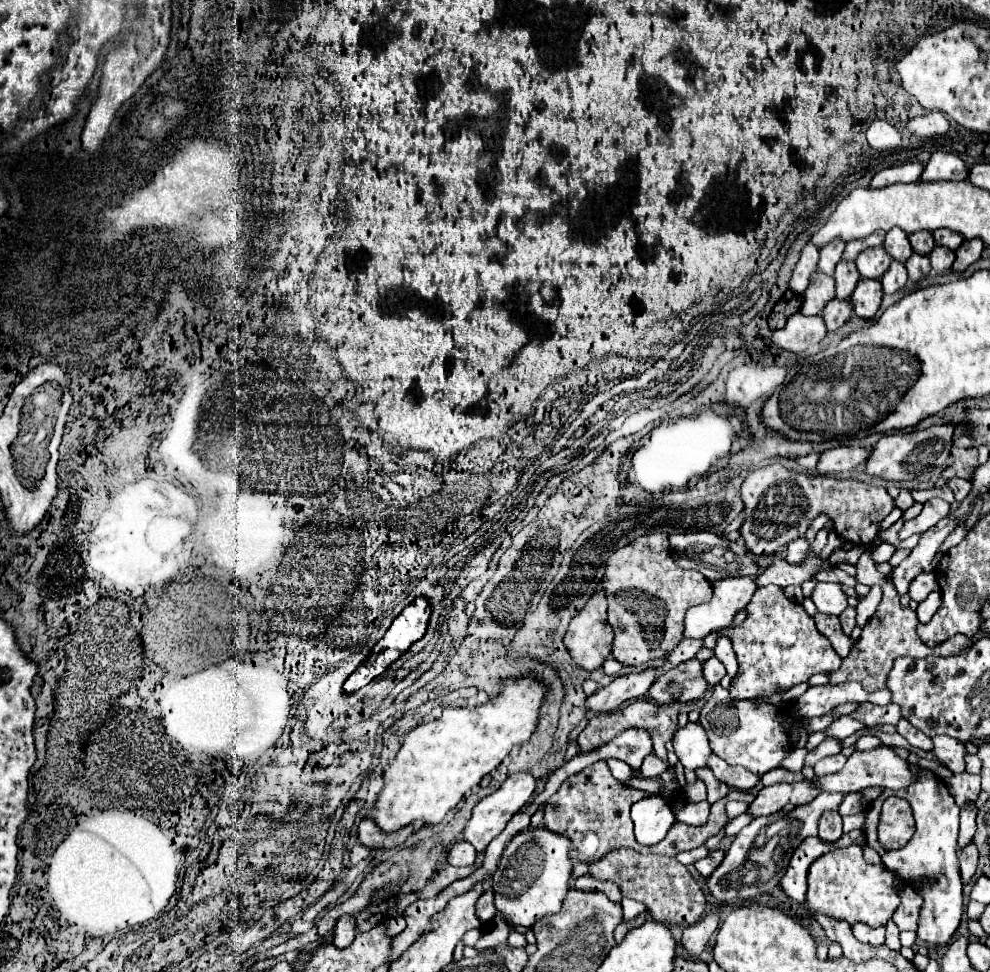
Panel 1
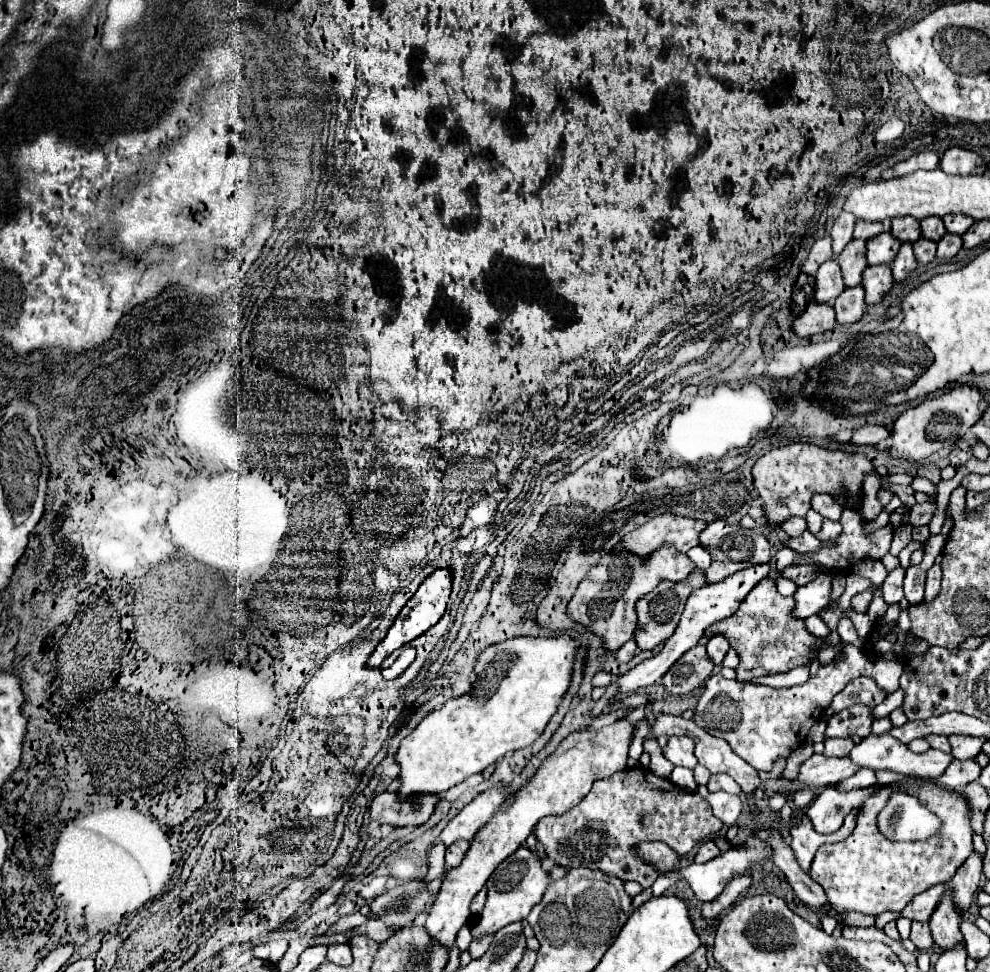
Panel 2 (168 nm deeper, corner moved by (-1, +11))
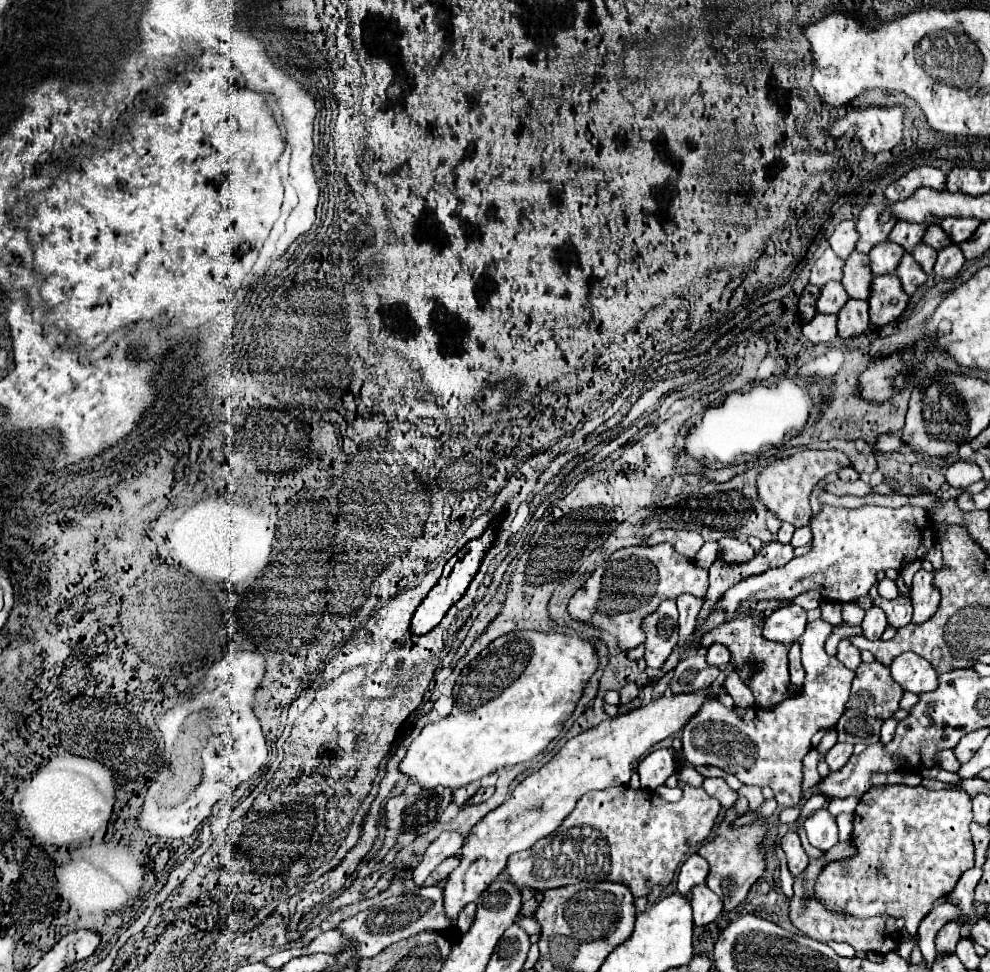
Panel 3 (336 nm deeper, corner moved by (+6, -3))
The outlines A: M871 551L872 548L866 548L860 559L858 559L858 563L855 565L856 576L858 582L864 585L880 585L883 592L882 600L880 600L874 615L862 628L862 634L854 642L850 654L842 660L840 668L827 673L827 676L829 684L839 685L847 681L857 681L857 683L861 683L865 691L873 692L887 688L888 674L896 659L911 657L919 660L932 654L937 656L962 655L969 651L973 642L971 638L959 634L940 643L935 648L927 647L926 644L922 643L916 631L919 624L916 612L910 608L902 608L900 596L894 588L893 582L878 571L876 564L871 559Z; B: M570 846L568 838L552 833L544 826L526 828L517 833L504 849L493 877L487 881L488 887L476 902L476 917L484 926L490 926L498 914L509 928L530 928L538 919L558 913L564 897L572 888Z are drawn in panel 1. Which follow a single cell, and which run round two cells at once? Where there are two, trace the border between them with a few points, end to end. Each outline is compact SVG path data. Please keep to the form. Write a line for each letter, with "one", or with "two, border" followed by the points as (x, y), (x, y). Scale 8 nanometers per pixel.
A: one
B: two, border (488, 887), (493, 894), (493, 905), (497, 913)

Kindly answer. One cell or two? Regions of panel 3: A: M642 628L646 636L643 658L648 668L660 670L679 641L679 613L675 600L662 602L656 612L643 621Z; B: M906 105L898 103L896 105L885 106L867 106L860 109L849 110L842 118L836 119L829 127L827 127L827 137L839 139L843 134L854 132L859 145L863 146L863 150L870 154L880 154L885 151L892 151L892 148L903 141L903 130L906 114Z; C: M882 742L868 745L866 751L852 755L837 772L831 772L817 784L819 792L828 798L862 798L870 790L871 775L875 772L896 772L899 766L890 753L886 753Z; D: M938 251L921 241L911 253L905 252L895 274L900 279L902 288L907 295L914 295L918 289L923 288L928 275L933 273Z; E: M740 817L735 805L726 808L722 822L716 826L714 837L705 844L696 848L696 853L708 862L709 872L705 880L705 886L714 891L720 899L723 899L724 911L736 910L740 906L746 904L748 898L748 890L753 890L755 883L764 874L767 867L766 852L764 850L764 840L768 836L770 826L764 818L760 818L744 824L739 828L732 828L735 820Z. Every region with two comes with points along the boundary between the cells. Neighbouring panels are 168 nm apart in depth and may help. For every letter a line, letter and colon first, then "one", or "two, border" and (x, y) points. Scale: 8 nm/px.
A: one
B: one
C: one
D: two, border (911, 253), (911, 256), (927, 275)
E: one

